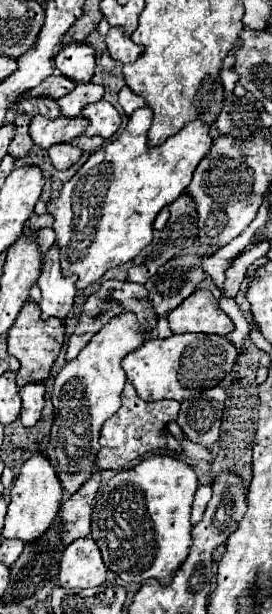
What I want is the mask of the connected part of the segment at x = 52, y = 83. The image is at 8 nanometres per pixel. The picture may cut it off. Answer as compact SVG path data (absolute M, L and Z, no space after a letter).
M52 74L48 76L44 82L40 82L36 88L30 88L30 92L24 92L22 98L34 98L34 96L48 96L58 100L60 96L66 96L68 92L72 92L72 88L76 88L76 84L72 80L68 80L62 74Z

